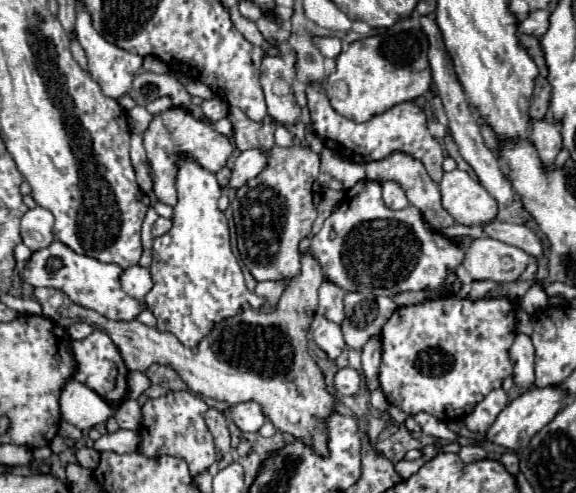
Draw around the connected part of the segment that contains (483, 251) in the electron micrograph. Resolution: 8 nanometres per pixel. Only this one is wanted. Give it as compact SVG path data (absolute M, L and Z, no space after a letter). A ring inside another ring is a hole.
M482 236L472 240L466 250L464 268L472 280L494 280L494 282L514 282L526 270L530 256L510 244Z

